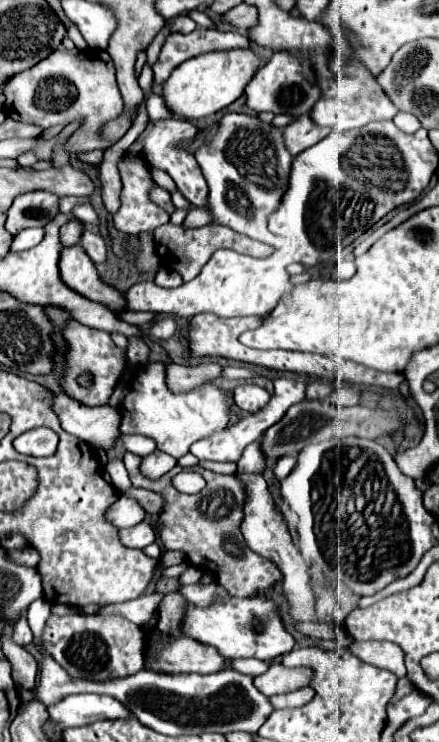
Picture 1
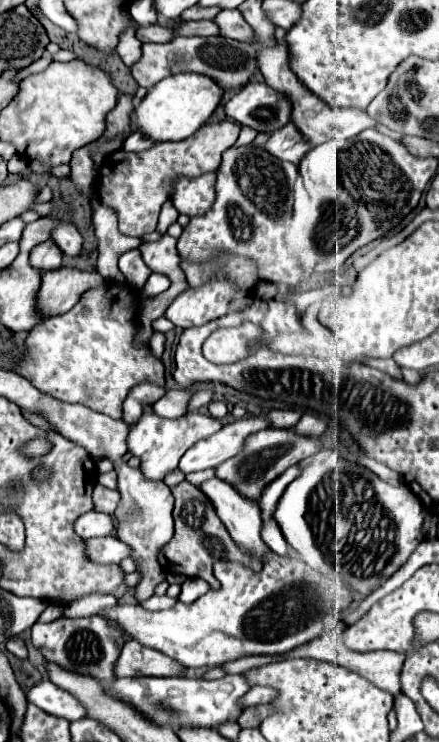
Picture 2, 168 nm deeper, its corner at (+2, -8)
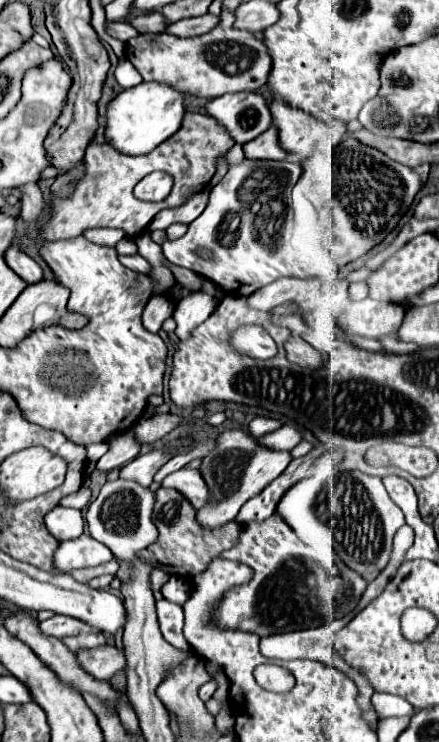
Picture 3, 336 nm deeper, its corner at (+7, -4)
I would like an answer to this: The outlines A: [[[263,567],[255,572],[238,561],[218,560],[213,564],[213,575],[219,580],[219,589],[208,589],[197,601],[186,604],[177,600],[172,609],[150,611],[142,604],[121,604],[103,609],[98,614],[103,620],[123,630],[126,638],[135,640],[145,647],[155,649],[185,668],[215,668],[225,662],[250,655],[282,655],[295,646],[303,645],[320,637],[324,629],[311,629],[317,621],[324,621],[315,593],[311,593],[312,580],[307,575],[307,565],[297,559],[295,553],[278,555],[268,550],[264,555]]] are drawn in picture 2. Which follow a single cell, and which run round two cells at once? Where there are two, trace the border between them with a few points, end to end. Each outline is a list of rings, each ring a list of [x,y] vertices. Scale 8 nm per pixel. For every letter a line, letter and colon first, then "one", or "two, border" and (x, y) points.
A: one

